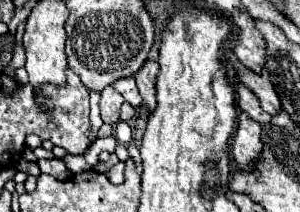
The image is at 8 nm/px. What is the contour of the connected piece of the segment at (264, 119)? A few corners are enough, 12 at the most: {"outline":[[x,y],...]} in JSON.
{"outline":[[238,85],[238,107],[260,125],[272,115],[260,107],[258,97]]}

